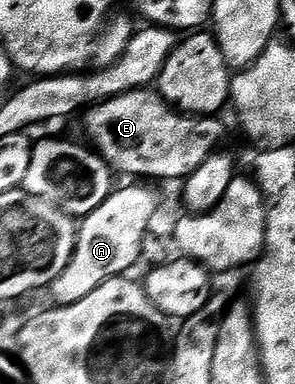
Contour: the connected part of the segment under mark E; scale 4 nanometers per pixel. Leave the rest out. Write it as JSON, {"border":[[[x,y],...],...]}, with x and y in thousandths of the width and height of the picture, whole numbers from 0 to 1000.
{"border":[[[519,232],[434,237],[325,268],[285,292],[281,307],[298,370],[373,438],[424,456],[481,456],[492,471],[624,469],[627,458],[661,451],[702,409],[725,404],[763,362],[763,331],[746,307],[631,299],[580,279]]]}

